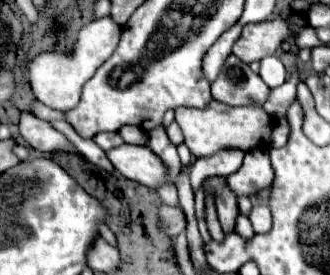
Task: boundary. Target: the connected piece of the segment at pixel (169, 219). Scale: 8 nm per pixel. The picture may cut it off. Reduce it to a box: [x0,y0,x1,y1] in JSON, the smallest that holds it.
[159,205,185,237]

